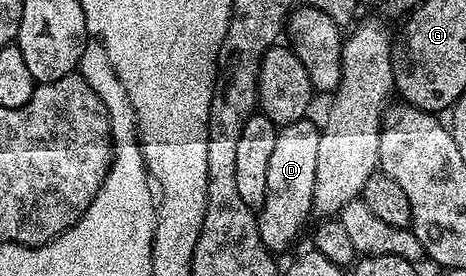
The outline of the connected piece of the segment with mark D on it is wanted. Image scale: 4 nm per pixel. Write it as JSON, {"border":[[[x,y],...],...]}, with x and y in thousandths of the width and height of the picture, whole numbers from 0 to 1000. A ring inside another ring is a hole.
{"border":[[[665,431],[609,453],[592,489],[592,547],[575,572],[575,681],[567,736],[552,761],[554,833],[567,895],[603,924],[670,786],[678,678],[678,558],[687,533],[687,467]]]}

